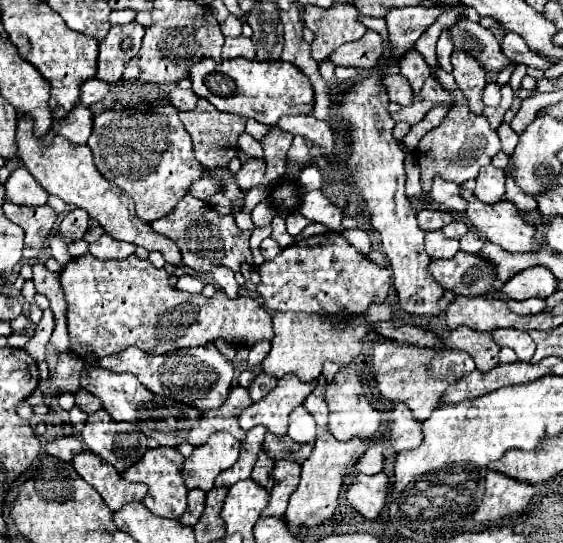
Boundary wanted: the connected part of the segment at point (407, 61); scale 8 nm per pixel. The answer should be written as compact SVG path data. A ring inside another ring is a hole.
M410 50L400 58L398 66L400 66L400 74L404 74L410 80L414 94L418 94L424 80L430 76L430 68L424 62L424 56L418 50Z

